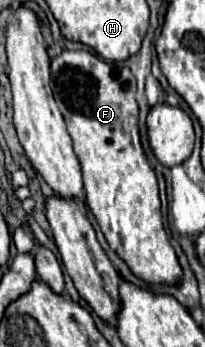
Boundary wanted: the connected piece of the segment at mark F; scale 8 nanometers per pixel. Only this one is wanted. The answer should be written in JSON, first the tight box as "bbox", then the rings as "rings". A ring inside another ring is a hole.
{"bbox":[51,50,183,286],"rings":[[[63,50],[63,54],[51,60],[51,84],[53,84],[55,98],[59,102],[61,114],[67,122],[67,132],[73,140],[75,154],[81,162],[83,184],[87,190],[87,206],[97,218],[101,232],[105,240],[109,242],[111,250],[115,250],[119,258],[131,268],[131,272],[145,284],[163,282],[169,286],[177,286],[183,278],[183,270],[165,234],[157,176],[153,168],[149,166],[143,144],[141,144],[139,106],[135,100],[135,94],[137,94],[135,76],[131,74],[127,66],[109,64],[91,52]]]}

